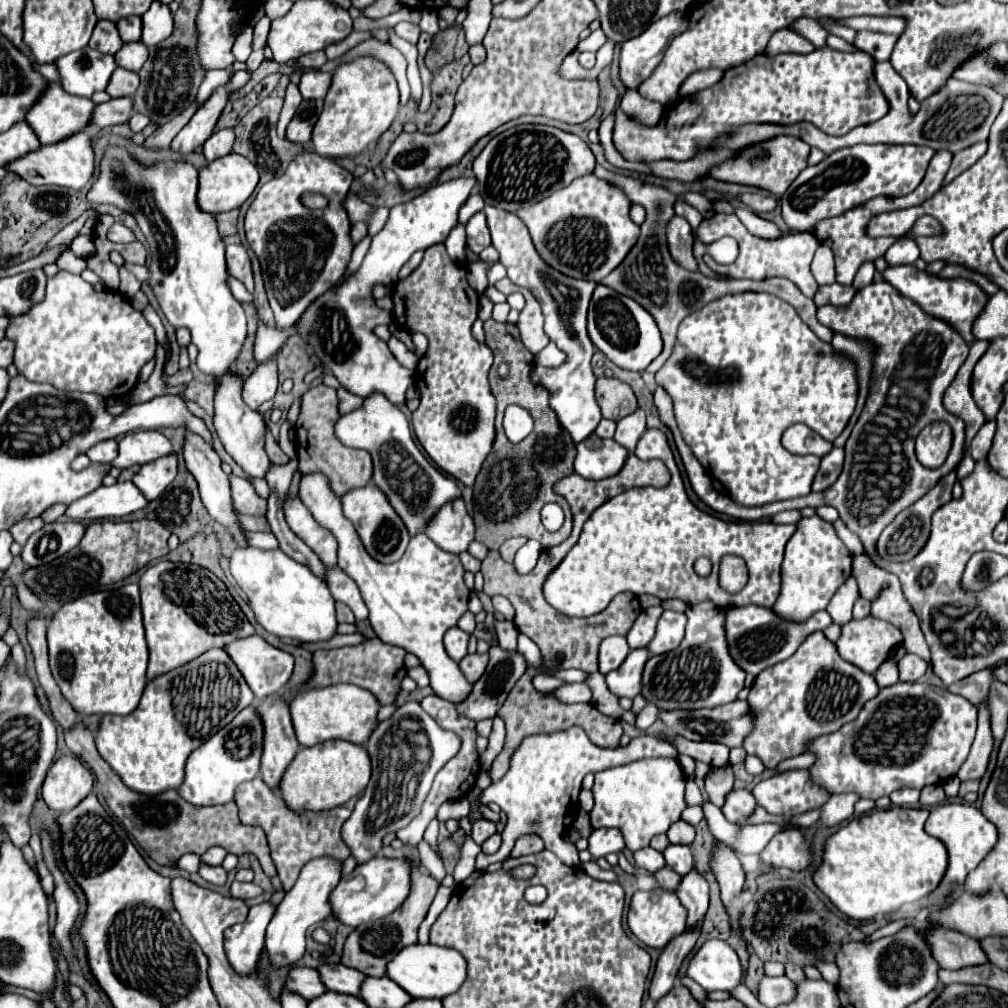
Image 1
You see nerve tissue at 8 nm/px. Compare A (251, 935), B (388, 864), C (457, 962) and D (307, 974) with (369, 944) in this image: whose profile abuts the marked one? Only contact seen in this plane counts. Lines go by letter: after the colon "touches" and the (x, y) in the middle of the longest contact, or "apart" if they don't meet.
A: apart
B: touches (399, 906)
C: touches (398, 953)
D: apart

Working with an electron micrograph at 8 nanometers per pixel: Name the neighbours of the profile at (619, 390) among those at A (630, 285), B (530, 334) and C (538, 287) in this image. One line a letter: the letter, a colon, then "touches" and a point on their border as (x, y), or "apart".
A: apart
B: apart
C: touches (595, 398)

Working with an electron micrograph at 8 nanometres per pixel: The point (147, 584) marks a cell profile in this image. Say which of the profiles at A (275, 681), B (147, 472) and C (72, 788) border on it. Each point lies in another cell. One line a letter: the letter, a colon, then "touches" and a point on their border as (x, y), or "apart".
A: touches (238, 639)
B: apart
C: apart

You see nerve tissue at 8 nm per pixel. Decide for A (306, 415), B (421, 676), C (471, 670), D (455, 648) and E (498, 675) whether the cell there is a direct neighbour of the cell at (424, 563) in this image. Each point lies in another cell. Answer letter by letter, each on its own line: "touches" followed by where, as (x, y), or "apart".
A: touches (327, 481)
B: touches (427, 673)
C: touches (463, 674)
D: touches (445, 648)
E: touches (464, 695)

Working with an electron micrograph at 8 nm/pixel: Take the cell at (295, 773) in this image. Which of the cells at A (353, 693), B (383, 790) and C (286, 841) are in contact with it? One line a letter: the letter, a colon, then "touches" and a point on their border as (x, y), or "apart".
A: touches (334, 739)
B: touches (370, 771)
C: touches (306, 810)

